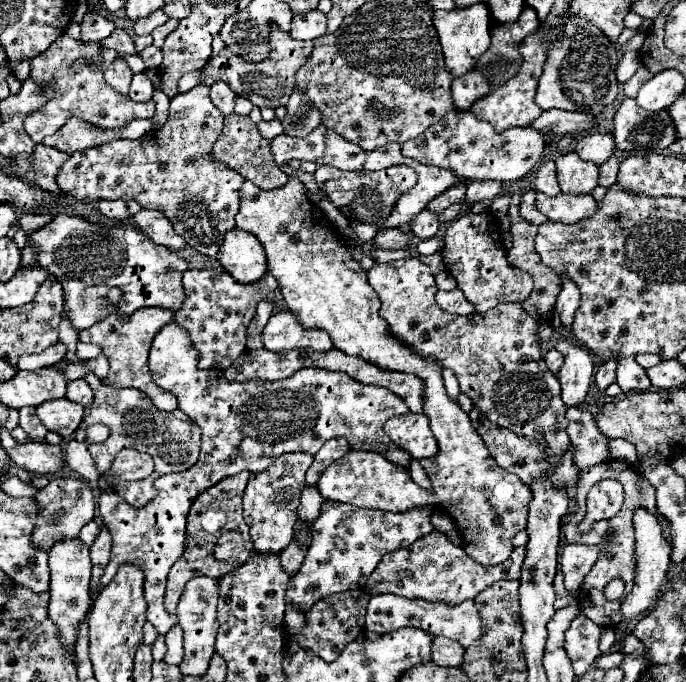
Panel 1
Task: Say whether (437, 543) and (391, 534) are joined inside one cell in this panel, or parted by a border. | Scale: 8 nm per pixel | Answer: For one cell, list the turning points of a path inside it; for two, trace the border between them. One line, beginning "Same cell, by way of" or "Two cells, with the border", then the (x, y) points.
Two cells, with the border (375, 570), (385, 555), (395, 552), (400, 548), (410, 547), (412, 544), (415, 544), (416, 540), (423, 539), (424, 536), (431, 535), (435, 531)

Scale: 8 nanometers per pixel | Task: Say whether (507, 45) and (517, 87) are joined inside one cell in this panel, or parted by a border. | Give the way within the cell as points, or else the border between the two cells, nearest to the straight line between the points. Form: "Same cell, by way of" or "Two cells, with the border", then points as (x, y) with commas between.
Two cells, with the border (498, 89), (501, 85), (506, 84), (506, 82), (509, 82), (518, 75), (523, 61), (519, 47), (524, 38), (526, 38)

